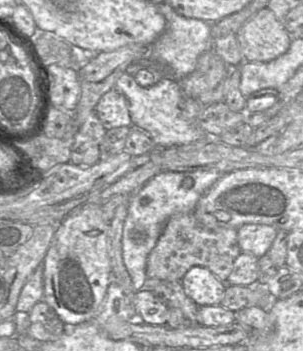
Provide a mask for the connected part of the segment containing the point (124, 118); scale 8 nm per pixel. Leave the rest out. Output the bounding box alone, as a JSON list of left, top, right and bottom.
[95,88,132,130]

